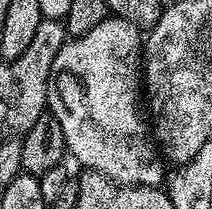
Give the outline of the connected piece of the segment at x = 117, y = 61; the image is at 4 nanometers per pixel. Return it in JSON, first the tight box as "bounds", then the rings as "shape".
{"bounds":[46,17,168,187],"shape":[[[117,17],[100,21],[100,25],[88,29],[88,33],[67,38],[52,62],[46,106],[49,114],[60,121],[67,152],[71,156],[74,154],[80,166],[86,167],[82,169],[128,187],[162,187],[168,175],[167,164],[156,146],[151,124],[140,102],[144,95],[143,80],[134,76],[134,66],[137,63],[139,66],[143,51],[144,39],[139,28]]]}

